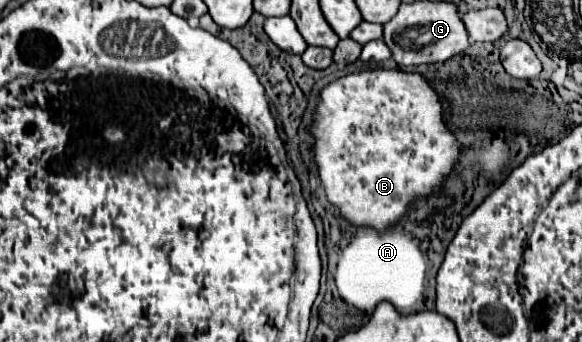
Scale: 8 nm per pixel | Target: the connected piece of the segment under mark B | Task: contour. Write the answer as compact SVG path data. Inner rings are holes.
M374 69L346 75L332 81L320 93L320 103L314 121L314 157L320 167L320 179L328 201L336 205L344 219L354 225L368 225L386 229L394 225L410 207L414 199L428 197L440 191L446 175L460 159L456 137L442 121L442 105L436 91L418 73L404 73L398 69Z

